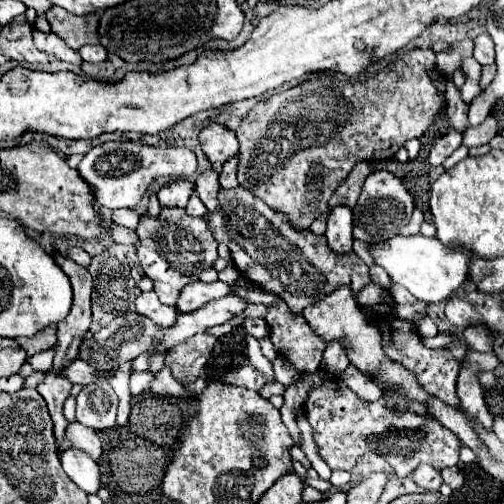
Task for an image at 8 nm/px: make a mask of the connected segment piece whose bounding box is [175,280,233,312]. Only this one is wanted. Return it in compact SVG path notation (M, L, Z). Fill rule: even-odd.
M193 282L189 286L185 286L185 290L181 290L181 298L177 298L177 310L179 312L193 312L197 308L201 308L205 302L211 302L215 298L221 298L221 296L227 296L231 292L233 286L229 284L223 284L223 282L211 282L211 284L205 284L205 282Z

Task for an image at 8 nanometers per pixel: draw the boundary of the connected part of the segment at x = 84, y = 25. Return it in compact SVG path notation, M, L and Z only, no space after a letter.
M53 6L45 14L47 22L51 24L53 34L57 34L69 48L79 50L87 44L99 44L99 16L87 14L87 16L73 16L67 10L61 10Z

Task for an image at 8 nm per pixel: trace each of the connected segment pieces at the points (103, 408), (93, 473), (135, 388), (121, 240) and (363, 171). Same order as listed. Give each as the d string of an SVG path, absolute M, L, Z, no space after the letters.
M105 380L91 382L83 386L77 394L77 422L93 428L93 430L107 430L115 426L115 412L119 398L115 390Z
M67 448L61 452L61 464L65 474L87 494L95 494L101 486L99 482L99 468L97 462L77 448Z
M143 371L131 375L129 387L132 395L137 396L146 391L151 380L153 380L153 374L151 374L151 371Z
M111 224L109 232L111 232L113 242L117 242L117 244L131 244L131 246L137 244L137 234L135 234L135 230L129 230L129 228L125 228L125 226Z
M359 162L359 164L355 164L355 168L351 170L351 174L339 184L339 188L333 192L333 196L331 196L331 200L329 200L329 212L337 206L337 204L341 204L341 206L347 206L347 208L353 208L355 206L355 202L357 202L357 198L359 198L359 194L361 194L361 186L363 186L363 182L365 182L365 178L371 174L371 170L369 170L369 164L367 162Z

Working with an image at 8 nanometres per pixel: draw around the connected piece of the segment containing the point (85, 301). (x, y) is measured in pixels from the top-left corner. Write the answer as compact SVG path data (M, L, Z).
M51 252L55 262L61 270L69 276L73 286L73 306L67 318L57 324L57 346L55 346L55 360L53 368L63 368L71 360L77 358L81 336L89 330L91 324L91 274L87 268L77 266L71 258Z

